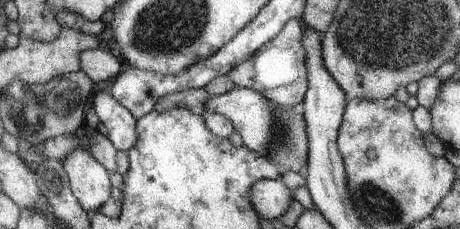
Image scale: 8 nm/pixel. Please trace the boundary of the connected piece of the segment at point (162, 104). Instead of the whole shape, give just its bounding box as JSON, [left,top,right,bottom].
[154,88,211,116]

